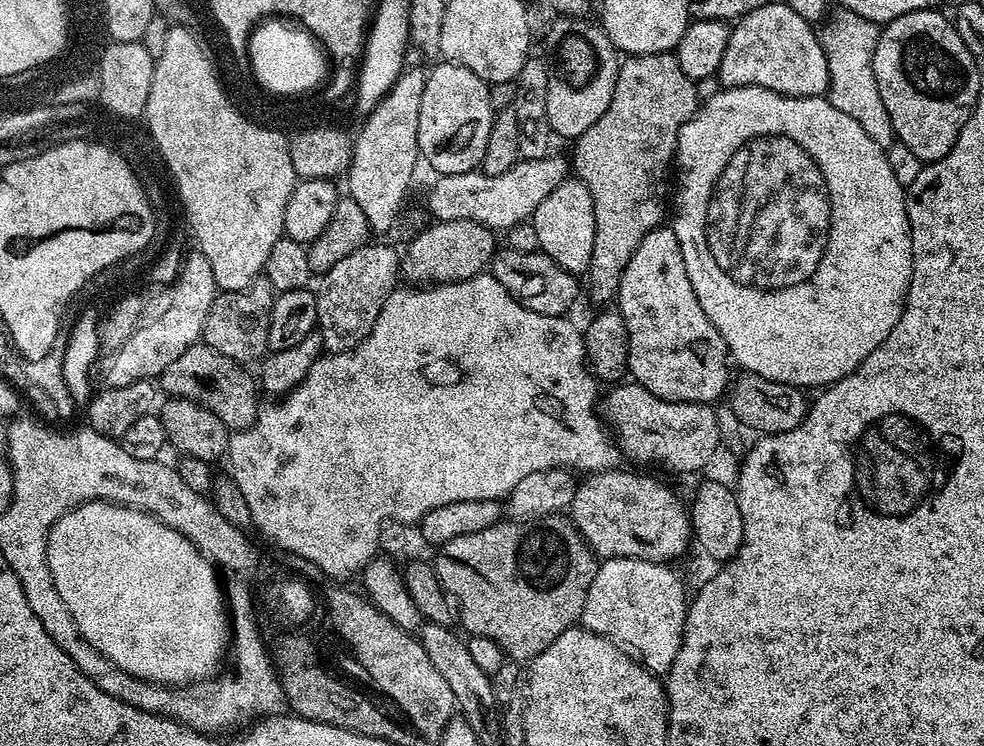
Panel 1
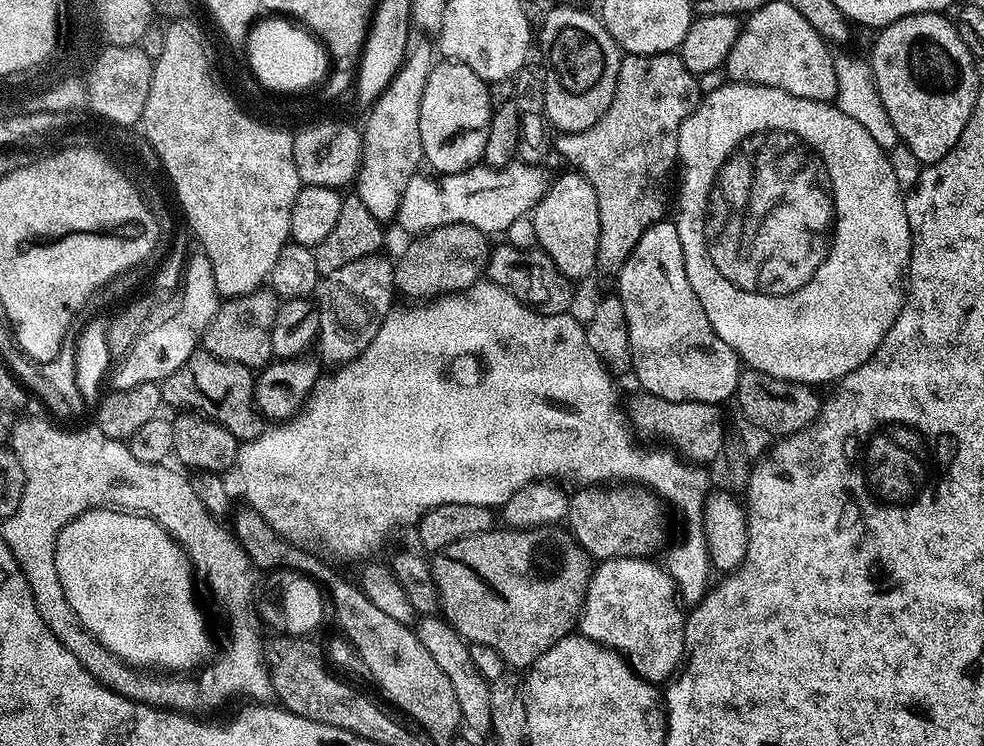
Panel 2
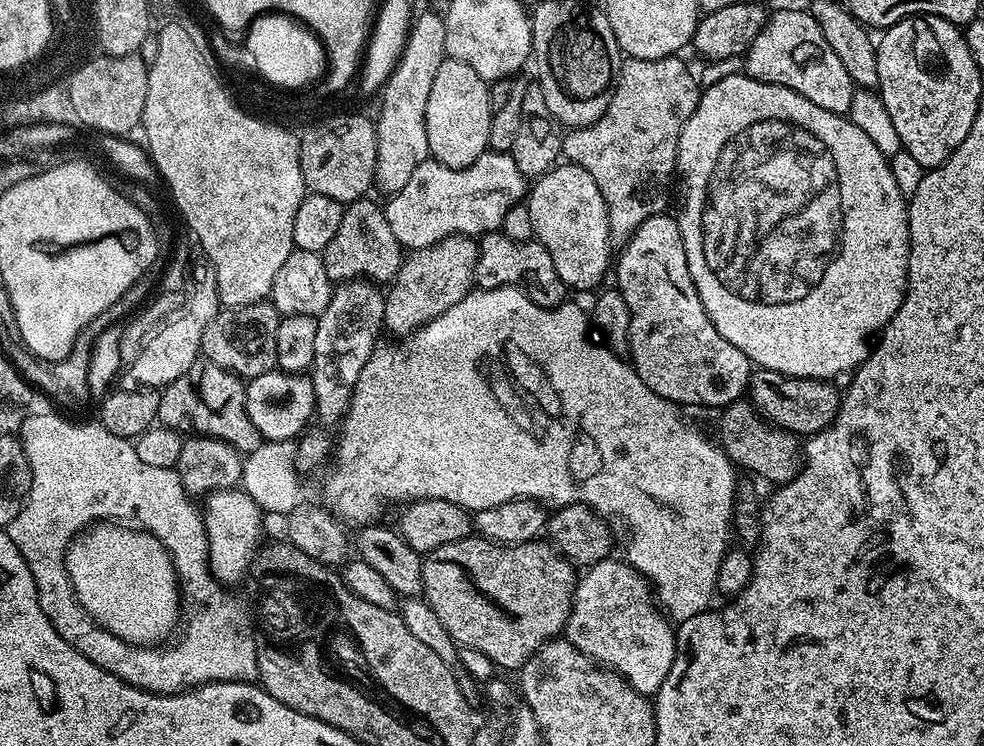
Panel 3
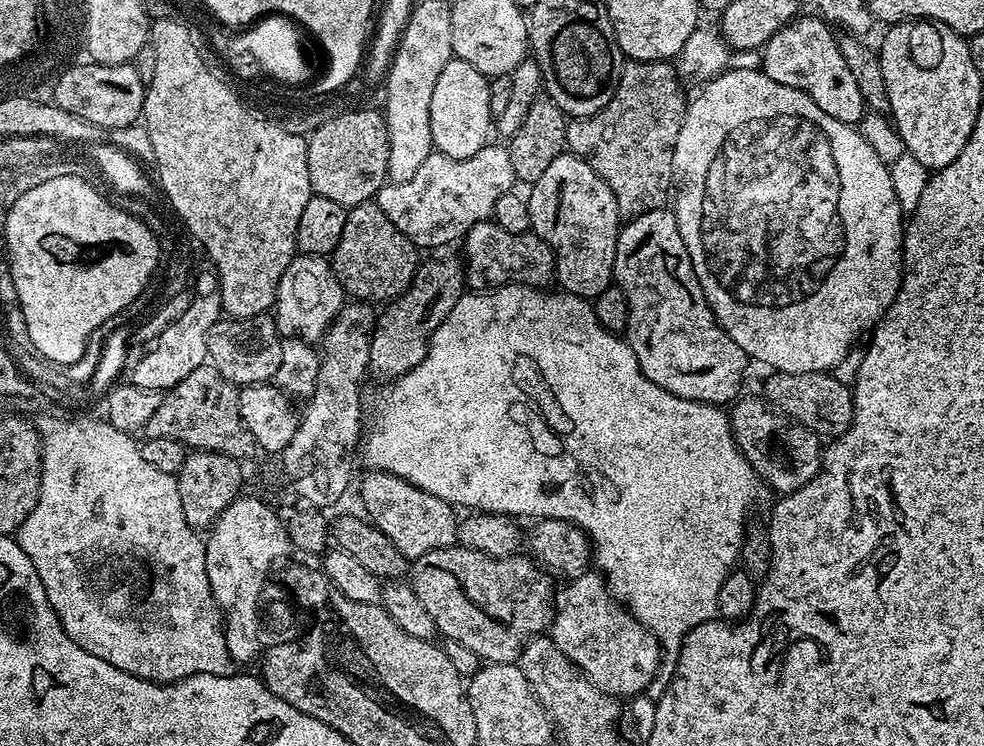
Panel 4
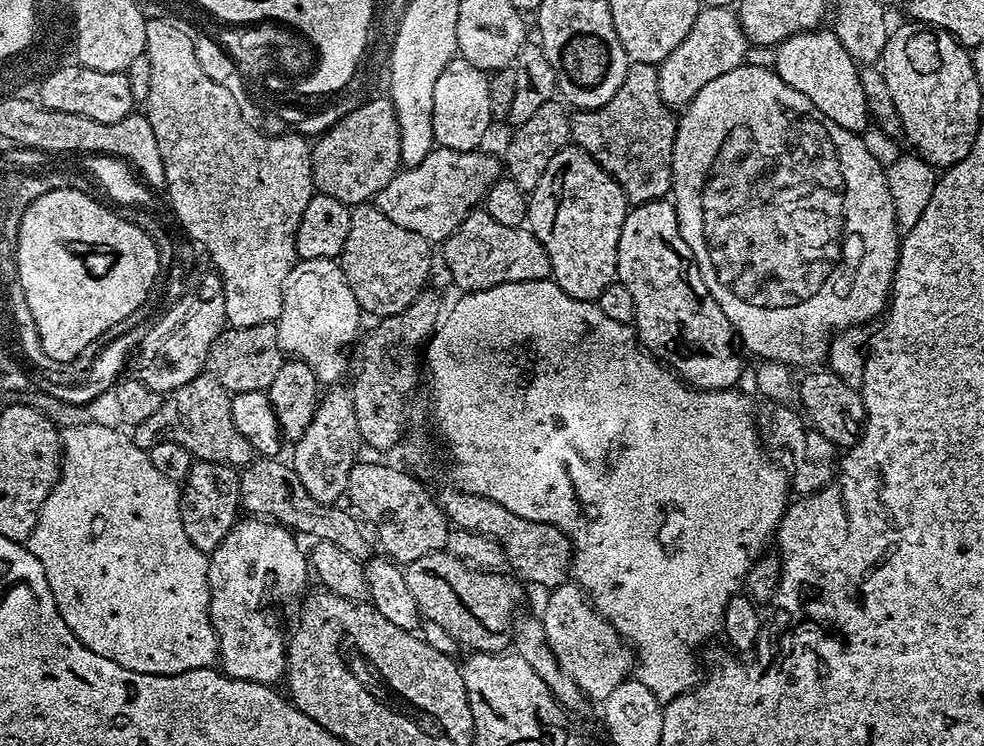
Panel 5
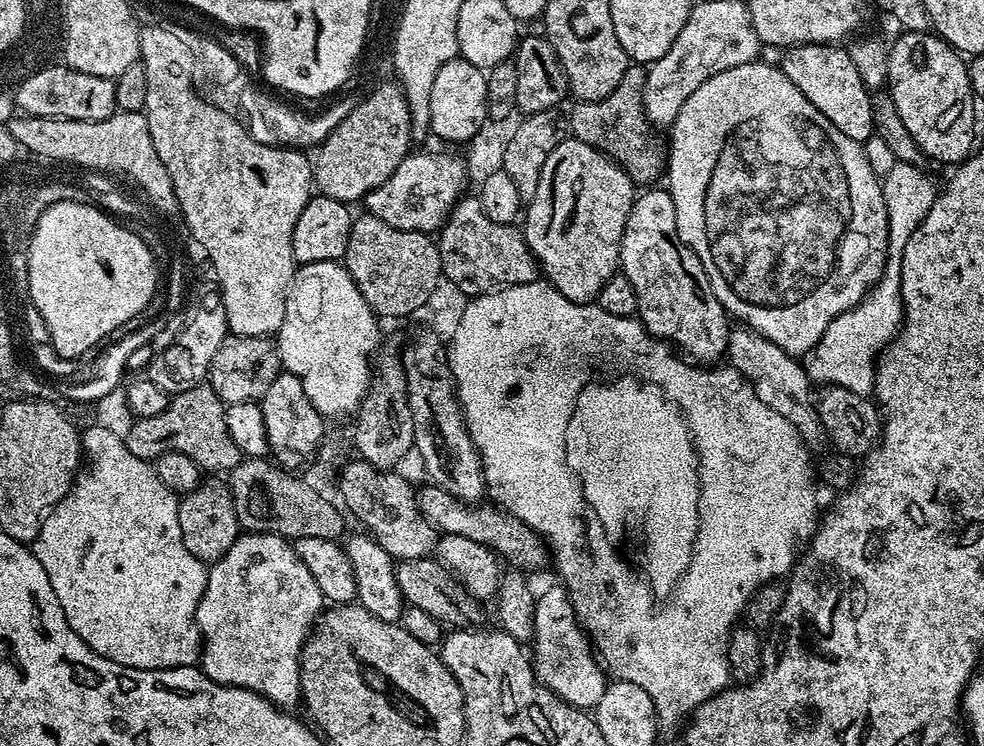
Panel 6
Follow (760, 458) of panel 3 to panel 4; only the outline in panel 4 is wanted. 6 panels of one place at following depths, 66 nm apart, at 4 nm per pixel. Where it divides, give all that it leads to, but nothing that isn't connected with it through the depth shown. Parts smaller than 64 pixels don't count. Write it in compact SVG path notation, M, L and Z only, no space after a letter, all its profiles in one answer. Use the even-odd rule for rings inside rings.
M737 399L731 409L732 432L736 435L736 445L752 463L757 476L780 496L788 496L794 490L806 486L806 482L810 482L820 472L821 437L806 426L795 424L790 417L783 416L763 399L744 399Z

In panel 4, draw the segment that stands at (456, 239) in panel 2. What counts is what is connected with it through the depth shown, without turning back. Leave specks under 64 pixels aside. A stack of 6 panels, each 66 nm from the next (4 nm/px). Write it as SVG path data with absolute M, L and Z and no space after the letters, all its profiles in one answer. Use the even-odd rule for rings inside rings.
M459 259L432 260L421 263L416 277L405 292L387 305L384 313L375 317L375 327L369 342L371 375L381 376L384 382L397 380L422 362L428 353L428 341L432 332L454 310L460 297L466 292L466 269Z

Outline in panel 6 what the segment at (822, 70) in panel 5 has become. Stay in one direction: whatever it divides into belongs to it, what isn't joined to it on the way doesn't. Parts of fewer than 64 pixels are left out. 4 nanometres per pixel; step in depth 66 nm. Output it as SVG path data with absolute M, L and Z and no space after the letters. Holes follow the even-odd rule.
M798 44L783 53L782 67L786 78L802 90L802 94L820 111L846 138L866 141L874 135L872 117L873 93L858 78L858 66L850 58L847 47L834 44Z

